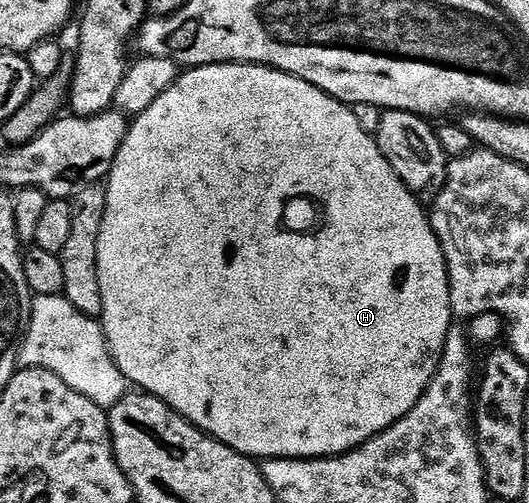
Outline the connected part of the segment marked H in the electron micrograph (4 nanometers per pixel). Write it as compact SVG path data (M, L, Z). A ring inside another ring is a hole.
M224 61L221 65L196 65L191 68L178 66L173 72L171 80L157 89L138 107L129 107L122 110L121 132L117 148L111 153L108 169L97 184L99 191L99 207L95 214L92 229L91 246L93 247L95 274L97 275L98 291L96 293L97 312L99 321L103 324L103 334L113 347L120 362L127 365L128 370L134 371L138 376L147 377L156 381L161 388L175 396L187 421L202 429L209 437L215 437L238 453L254 459L274 459L276 457L338 457L340 453L348 453L357 449L370 437L375 437L385 431L393 423L397 423L421 399L421 395L429 387L429 383L439 370L439 360L447 342L447 335L453 328L453 314L451 312L451 276L447 270L447 256L431 226L428 210L418 196L408 189L398 173L379 149L378 140L363 130L359 117L350 104L344 103L338 97L331 97L324 89L315 86L315 82L301 79L294 73L286 73L280 69L272 69L270 65L252 65L250 63L236 63Z

